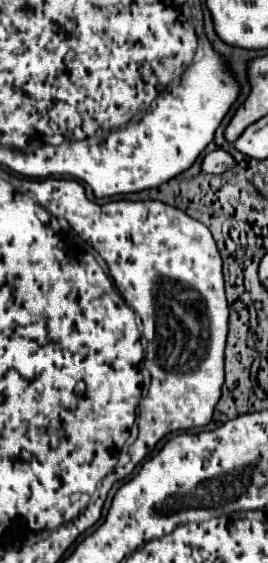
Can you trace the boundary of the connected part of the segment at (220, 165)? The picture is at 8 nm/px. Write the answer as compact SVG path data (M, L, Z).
M215 150L215 152L209 152L209 154L203 158L201 172L203 172L203 174L221 174L221 172L225 172L227 168L231 168L231 164L235 164L235 158L233 158L233 156L229 156L229 154L223 152L223 150Z

